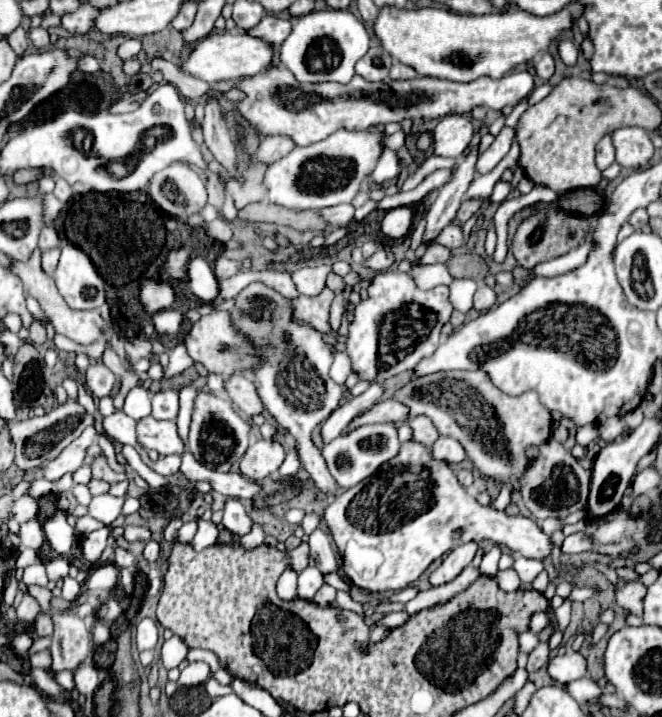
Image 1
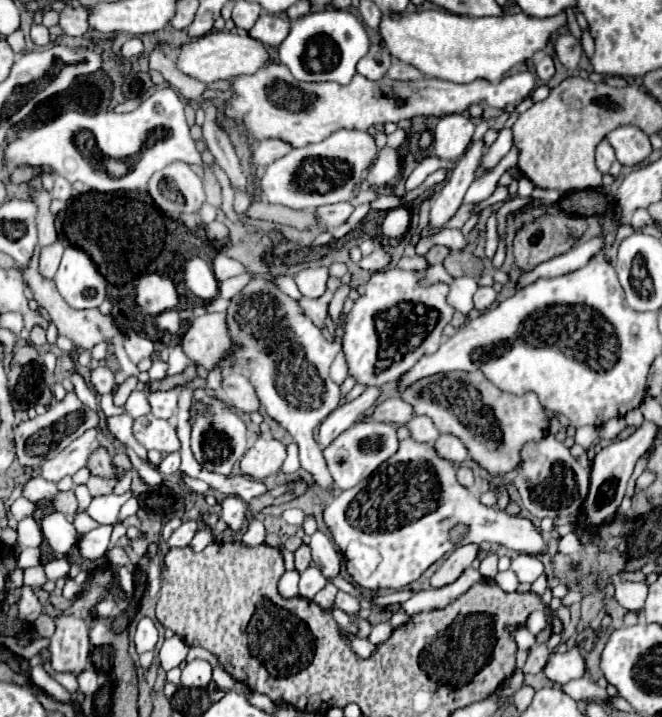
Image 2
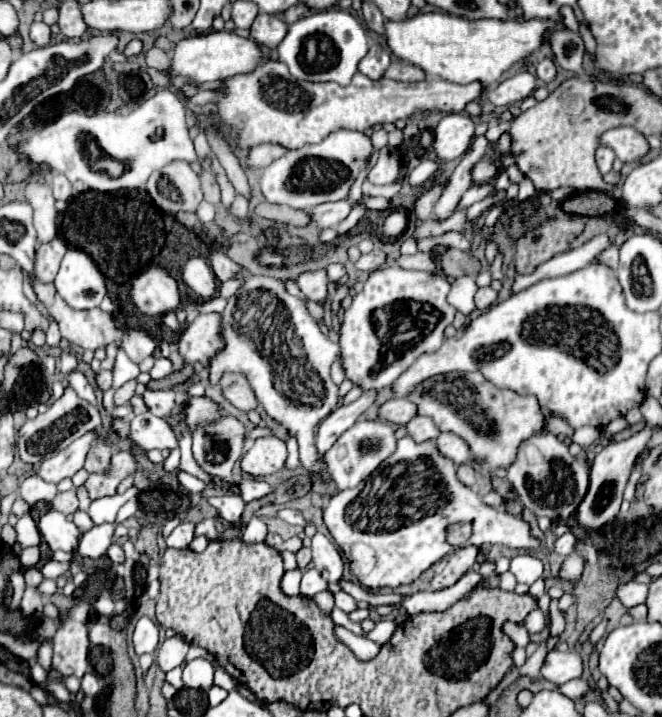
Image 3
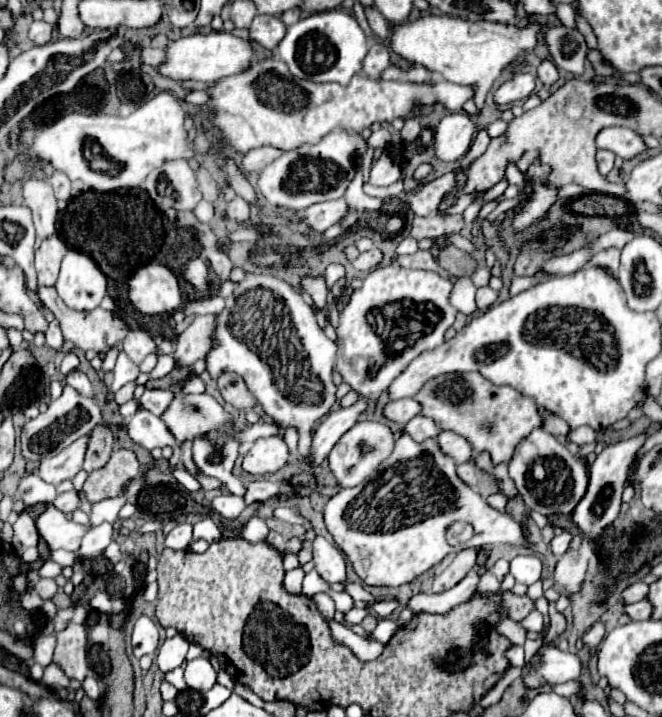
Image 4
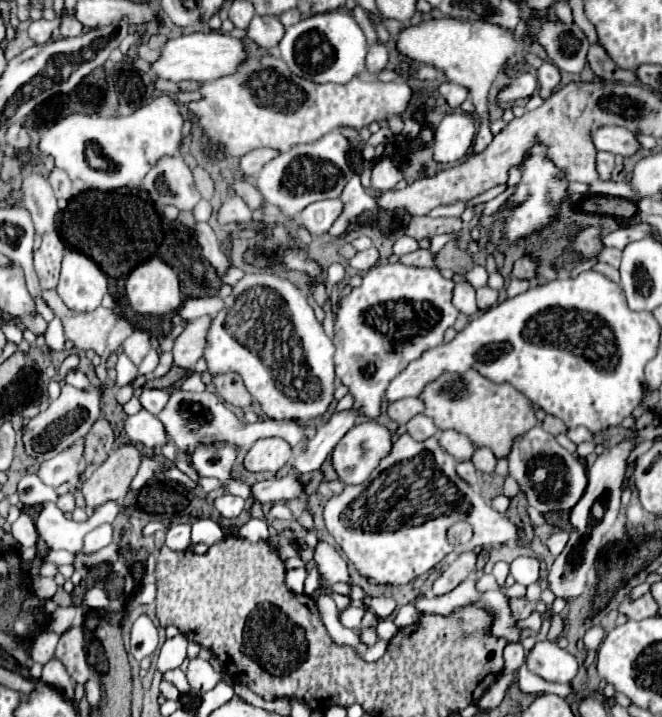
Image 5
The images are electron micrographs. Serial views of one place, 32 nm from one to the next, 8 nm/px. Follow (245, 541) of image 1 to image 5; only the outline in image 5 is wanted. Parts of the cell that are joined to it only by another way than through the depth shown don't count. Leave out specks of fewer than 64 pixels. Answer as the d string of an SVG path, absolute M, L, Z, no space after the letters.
M250 518L242 528L240 528L240 536L248 538L252 542L256 540L268 540L268 526L262 520L254 520Z

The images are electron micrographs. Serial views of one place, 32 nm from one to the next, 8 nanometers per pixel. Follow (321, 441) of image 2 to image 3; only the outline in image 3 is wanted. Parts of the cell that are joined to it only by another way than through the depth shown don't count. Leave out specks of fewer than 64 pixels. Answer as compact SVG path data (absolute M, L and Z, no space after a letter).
M366 392L356 402L348 404L348 406L338 406L320 422L318 432L316 432L316 448L322 458L332 448L334 440L338 440L338 436L342 436L342 432L352 428L356 424L358 416L372 406L374 396L376 396L376 392Z

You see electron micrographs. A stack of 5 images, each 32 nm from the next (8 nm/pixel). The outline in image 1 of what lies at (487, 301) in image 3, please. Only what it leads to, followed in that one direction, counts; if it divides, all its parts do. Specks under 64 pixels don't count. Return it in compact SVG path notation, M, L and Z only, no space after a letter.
M478 286L476 294L474 294L474 308L478 312L484 312L488 308L492 308L496 304L496 292L490 286Z

